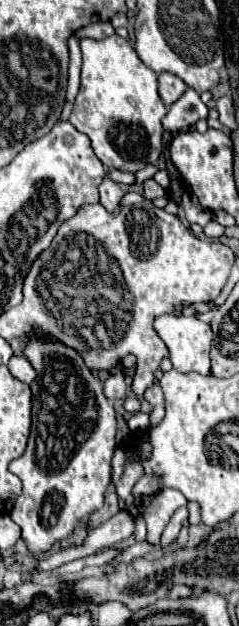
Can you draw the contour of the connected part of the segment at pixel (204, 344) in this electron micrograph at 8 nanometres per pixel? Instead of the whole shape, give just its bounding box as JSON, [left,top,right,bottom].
[155,315,213,375]

